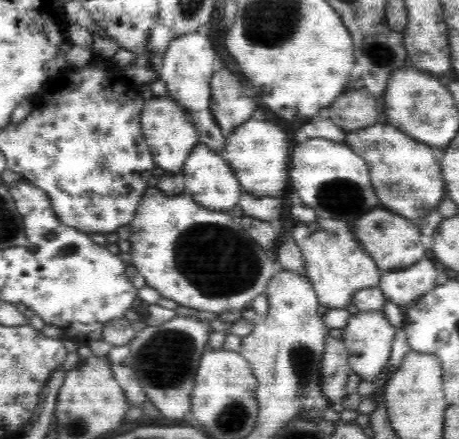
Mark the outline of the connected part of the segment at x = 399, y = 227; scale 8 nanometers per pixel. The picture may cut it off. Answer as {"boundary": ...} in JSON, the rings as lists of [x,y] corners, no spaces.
{"boundary":[[[373,208],[371,212],[353,220],[353,235],[359,245],[371,255],[375,266],[383,271],[401,271],[425,257],[425,246],[421,244],[423,236],[415,220],[391,214],[383,208]]]}

